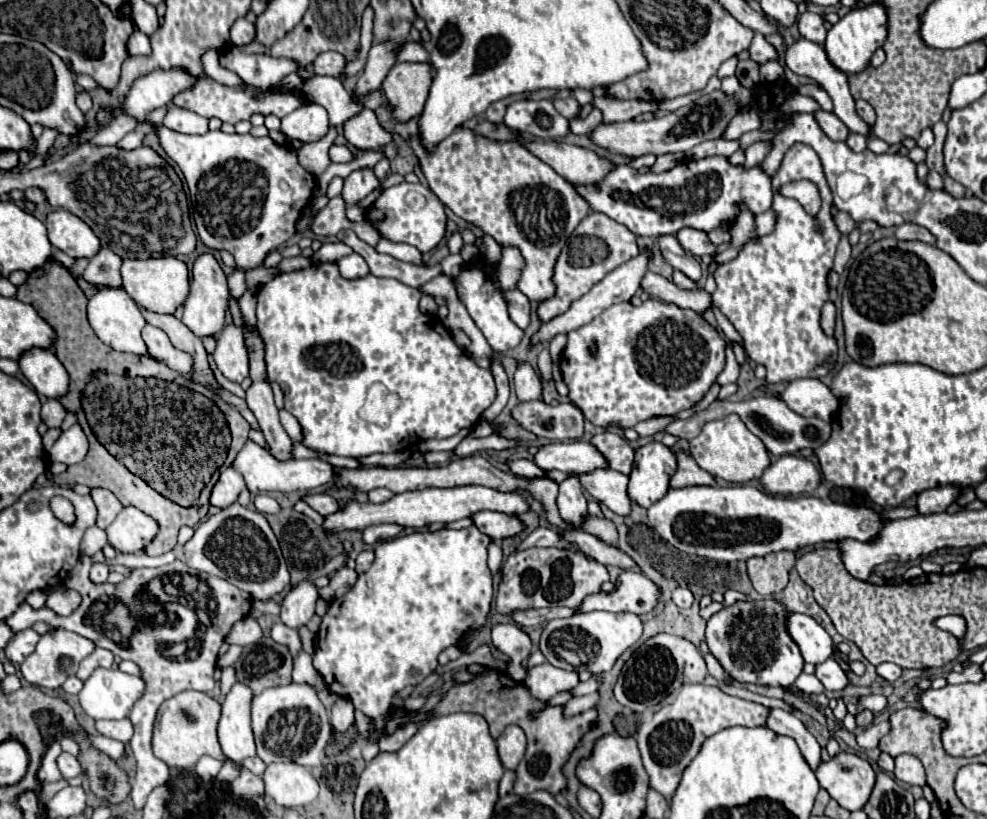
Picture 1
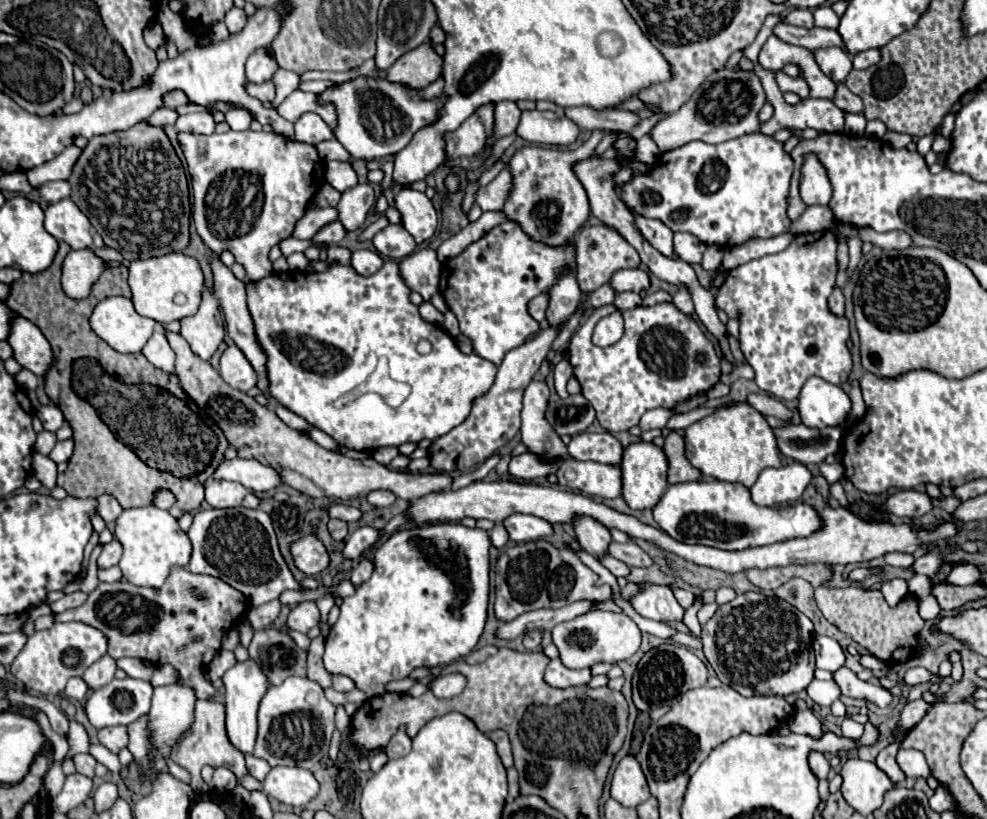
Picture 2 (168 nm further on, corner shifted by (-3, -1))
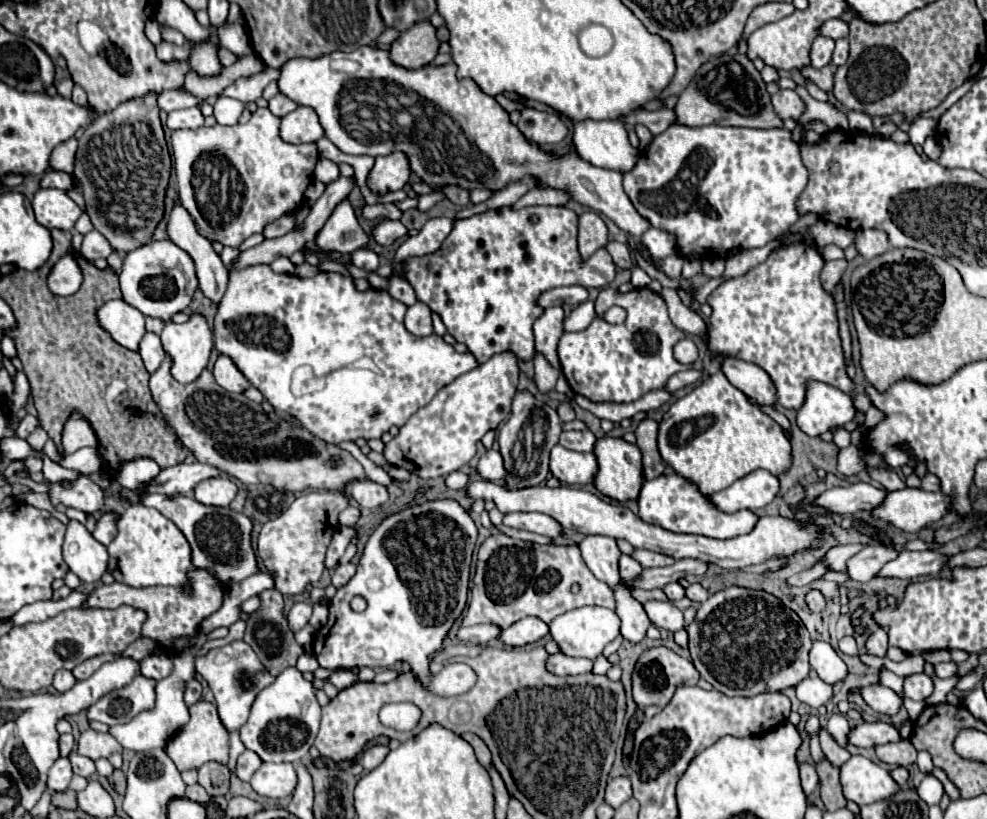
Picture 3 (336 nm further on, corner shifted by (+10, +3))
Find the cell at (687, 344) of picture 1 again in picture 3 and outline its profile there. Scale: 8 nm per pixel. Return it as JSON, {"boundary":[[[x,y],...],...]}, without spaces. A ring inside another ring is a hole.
{"boundary":[[[604,288],[596,298],[596,318],[582,332],[564,332],[558,342],[558,358],[572,392],[590,402],[636,402],[644,394],[664,388],[670,376],[692,368],[678,364],[672,348],[686,334],[668,318],[666,302],[648,288],[636,288],[628,294],[618,294],[616,288]],[[612,306],[626,310],[622,324],[608,324],[602,314]]]}

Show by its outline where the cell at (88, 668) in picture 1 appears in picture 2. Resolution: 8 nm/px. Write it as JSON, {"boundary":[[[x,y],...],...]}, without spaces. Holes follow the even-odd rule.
{"boundary":[[[103,656],[101,660],[97,660],[95,664],[91,664],[91,666],[87,668],[87,672],[83,674],[83,680],[87,682],[89,688],[97,690],[97,688],[107,686],[107,684],[113,680],[115,670],[117,670],[115,660],[113,660],[111,656]]]}

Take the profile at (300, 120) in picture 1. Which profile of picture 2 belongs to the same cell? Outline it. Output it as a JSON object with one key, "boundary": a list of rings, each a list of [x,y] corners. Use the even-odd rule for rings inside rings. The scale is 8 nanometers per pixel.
{"boundary":[[[303,114],[295,122],[295,140],[305,142],[305,144],[319,144],[323,140],[331,140],[333,130],[321,120],[317,114]]]}

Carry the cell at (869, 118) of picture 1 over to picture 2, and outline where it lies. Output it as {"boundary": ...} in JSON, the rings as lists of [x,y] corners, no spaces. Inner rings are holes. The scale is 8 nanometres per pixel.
{"boundary":[[[843,82],[837,84],[833,102],[835,102],[843,112],[855,112],[855,114],[861,114],[861,112],[863,112],[863,102],[861,102],[859,96],[855,96]]]}

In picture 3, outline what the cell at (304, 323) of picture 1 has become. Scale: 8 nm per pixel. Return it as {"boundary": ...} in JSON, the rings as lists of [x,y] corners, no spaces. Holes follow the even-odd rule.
{"boundary":[[[266,264],[230,270],[228,290],[214,318],[214,346],[230,356],[240,372],[258,388],[264,398],[290,416],[296,416],[306,430],[320,440],[338,444],[342,440],[382,438],[392,426],[402,426],[406,420],[430,404],[430,400],[458,376],[478,366],[474,354],[456,352],[438,334],[414,336],[404,328],[406,306],[392,298],[386,290],[360,292],[352,276],[338,272],[320,272],[312,278],[276,274]],[[328,358],[338,362],[338,368],[324,374]]]}

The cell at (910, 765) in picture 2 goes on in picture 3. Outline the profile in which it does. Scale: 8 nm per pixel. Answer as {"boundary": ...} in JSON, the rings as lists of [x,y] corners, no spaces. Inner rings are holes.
{"boundary":[[[898,740],[890,744],[882,744],[876,748],[876,754],[882,762],[890,766],[910,766],[916,762],[916,748],[912,746],[910,740]]]}

